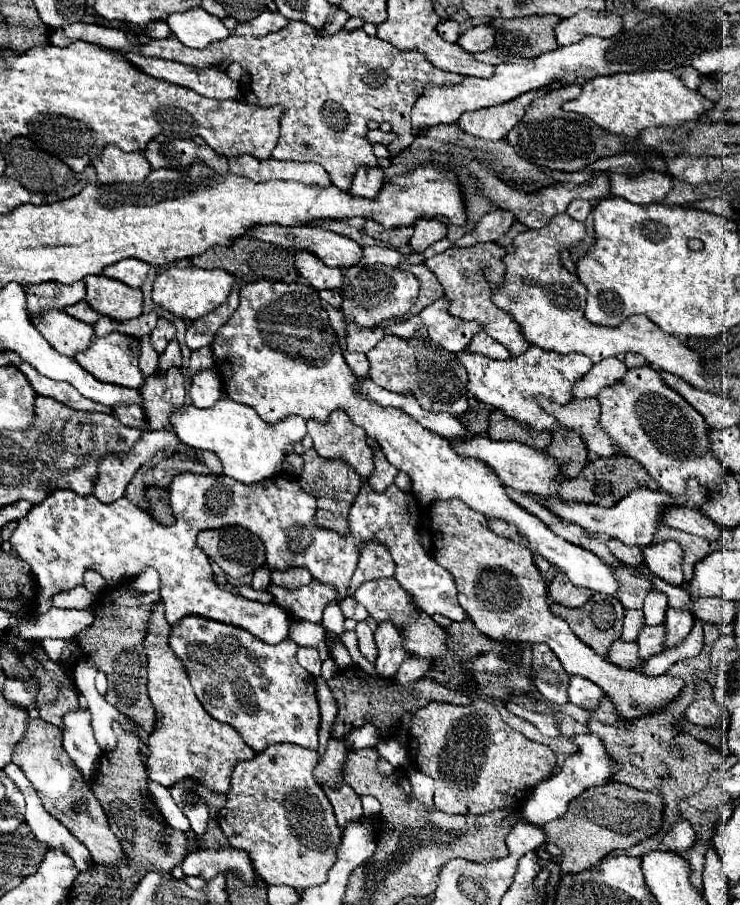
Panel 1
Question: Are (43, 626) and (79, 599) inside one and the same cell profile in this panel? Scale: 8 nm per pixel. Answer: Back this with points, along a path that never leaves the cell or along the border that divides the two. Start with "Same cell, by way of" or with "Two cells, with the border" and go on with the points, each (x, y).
Two cells, with the border (52, 606), (62, 609), (80, 610), (89, 607), (91, 604), (95, 602)

